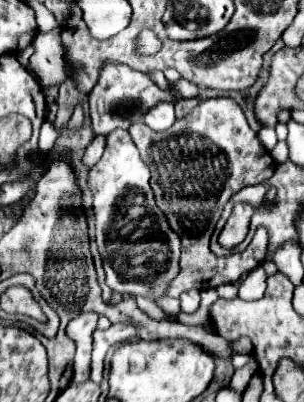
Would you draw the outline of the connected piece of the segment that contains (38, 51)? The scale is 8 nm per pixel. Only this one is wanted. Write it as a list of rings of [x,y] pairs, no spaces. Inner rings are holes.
[[[60,27],[48,33],[38,31],[32,41],[34,53],[28,59],[28,71],[34,73],[42,87],[62,85],[68,77],[64,71],[64,47],[60,41],[60,33]]]

